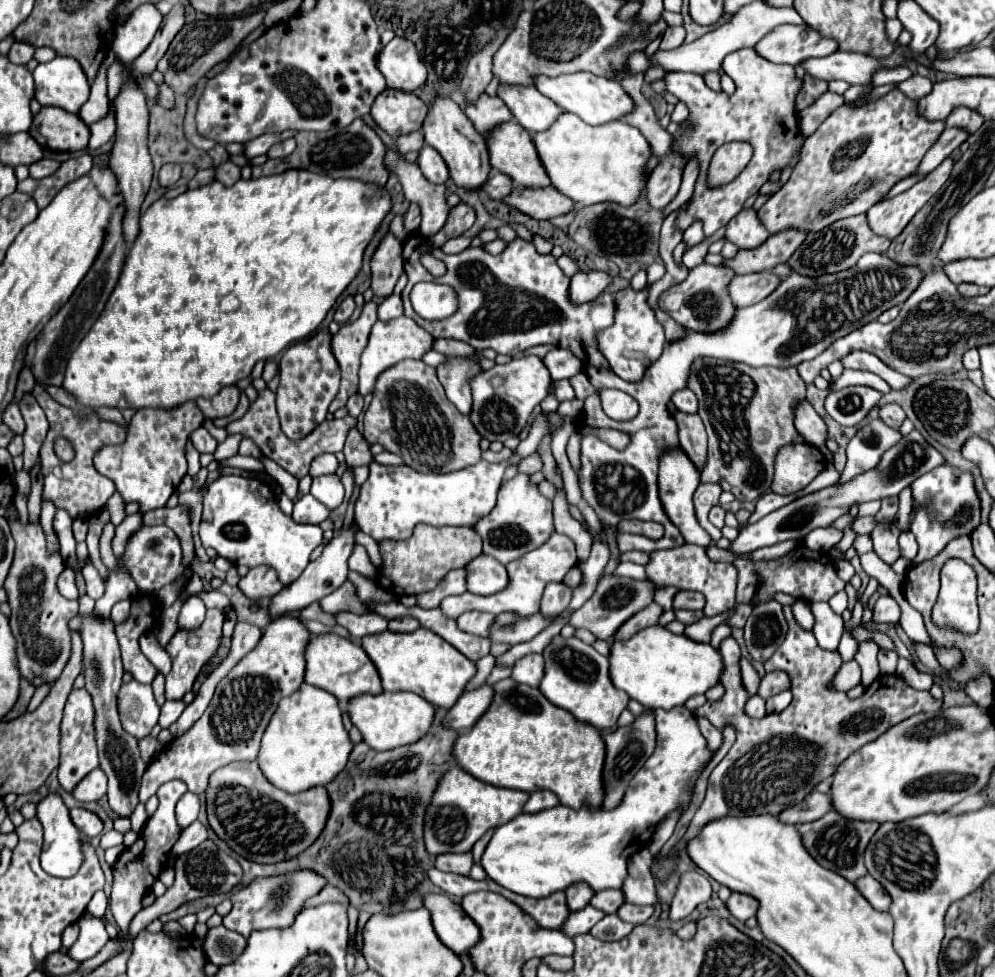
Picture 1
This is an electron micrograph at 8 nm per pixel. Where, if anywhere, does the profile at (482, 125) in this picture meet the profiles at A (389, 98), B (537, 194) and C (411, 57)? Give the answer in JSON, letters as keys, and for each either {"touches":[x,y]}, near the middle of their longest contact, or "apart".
{"A":"apart","B":"apart","C":"apart"}

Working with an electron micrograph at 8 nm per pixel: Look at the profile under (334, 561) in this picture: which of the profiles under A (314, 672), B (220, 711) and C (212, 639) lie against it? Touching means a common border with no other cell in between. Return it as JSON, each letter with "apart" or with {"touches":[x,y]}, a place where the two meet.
{"A":"apart","B":{"touches":[281,615]},"C":"apart"}

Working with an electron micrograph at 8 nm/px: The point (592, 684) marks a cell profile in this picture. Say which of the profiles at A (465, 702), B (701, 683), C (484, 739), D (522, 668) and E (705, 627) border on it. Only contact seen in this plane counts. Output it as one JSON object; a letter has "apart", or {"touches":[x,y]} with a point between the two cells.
{"A":"apart","B":{"touches":[612,680]},"C":{"touches":[566,710]},"D":{"touches":[543,669]},"E":"apart"}

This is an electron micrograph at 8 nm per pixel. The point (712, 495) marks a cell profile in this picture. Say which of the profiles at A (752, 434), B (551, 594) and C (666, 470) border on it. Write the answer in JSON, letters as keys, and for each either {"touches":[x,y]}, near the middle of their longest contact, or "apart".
{"A":{"touches":[713,483]},"B":"apart","C":{"touches":[697,519]}}

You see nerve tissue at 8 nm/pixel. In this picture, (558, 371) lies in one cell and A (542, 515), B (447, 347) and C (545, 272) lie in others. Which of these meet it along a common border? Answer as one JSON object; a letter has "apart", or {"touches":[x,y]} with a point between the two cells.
{"A":"apart","B":"apart","C":{"touches":[572,353]}}

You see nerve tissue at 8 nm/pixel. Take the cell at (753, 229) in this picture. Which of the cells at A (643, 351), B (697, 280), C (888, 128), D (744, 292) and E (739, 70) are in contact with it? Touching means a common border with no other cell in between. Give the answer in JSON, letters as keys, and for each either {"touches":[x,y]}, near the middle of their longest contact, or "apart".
{"A":"apart","B":"apart","C":{"touches":[763,223]},"D":"apart","E":{"touches":[732,217]}}

